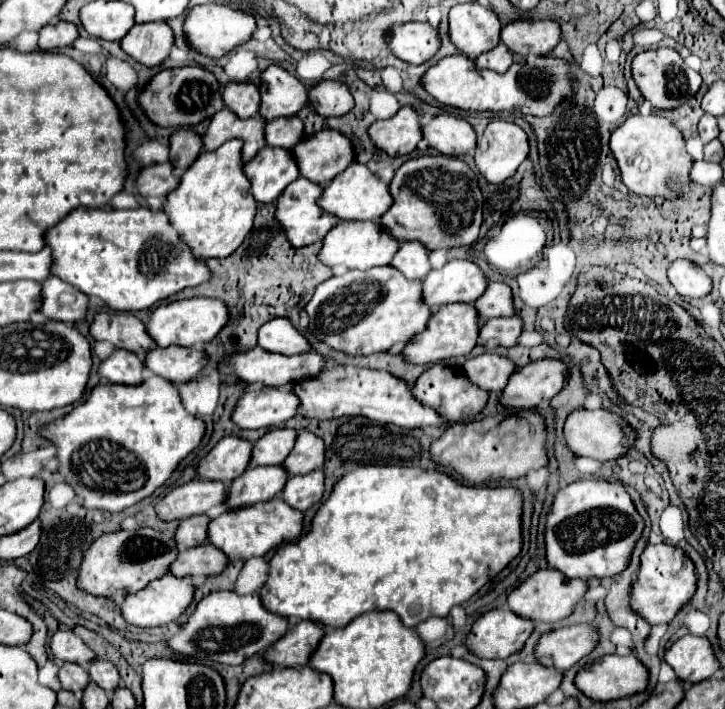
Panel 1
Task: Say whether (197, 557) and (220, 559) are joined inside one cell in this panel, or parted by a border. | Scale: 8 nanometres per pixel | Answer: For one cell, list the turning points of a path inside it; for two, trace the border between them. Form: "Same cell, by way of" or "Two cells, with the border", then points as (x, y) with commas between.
Same cell, by way of (209, 558)

